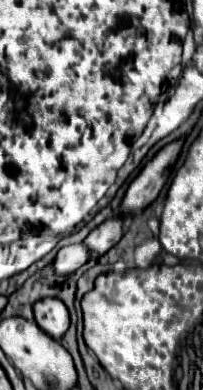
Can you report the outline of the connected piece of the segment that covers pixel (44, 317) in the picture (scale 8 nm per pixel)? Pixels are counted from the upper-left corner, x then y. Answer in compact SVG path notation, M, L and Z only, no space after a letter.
M43 298L41 302L37 302L33 312L39 328L59 342L69 328L67 306L59 298Z

